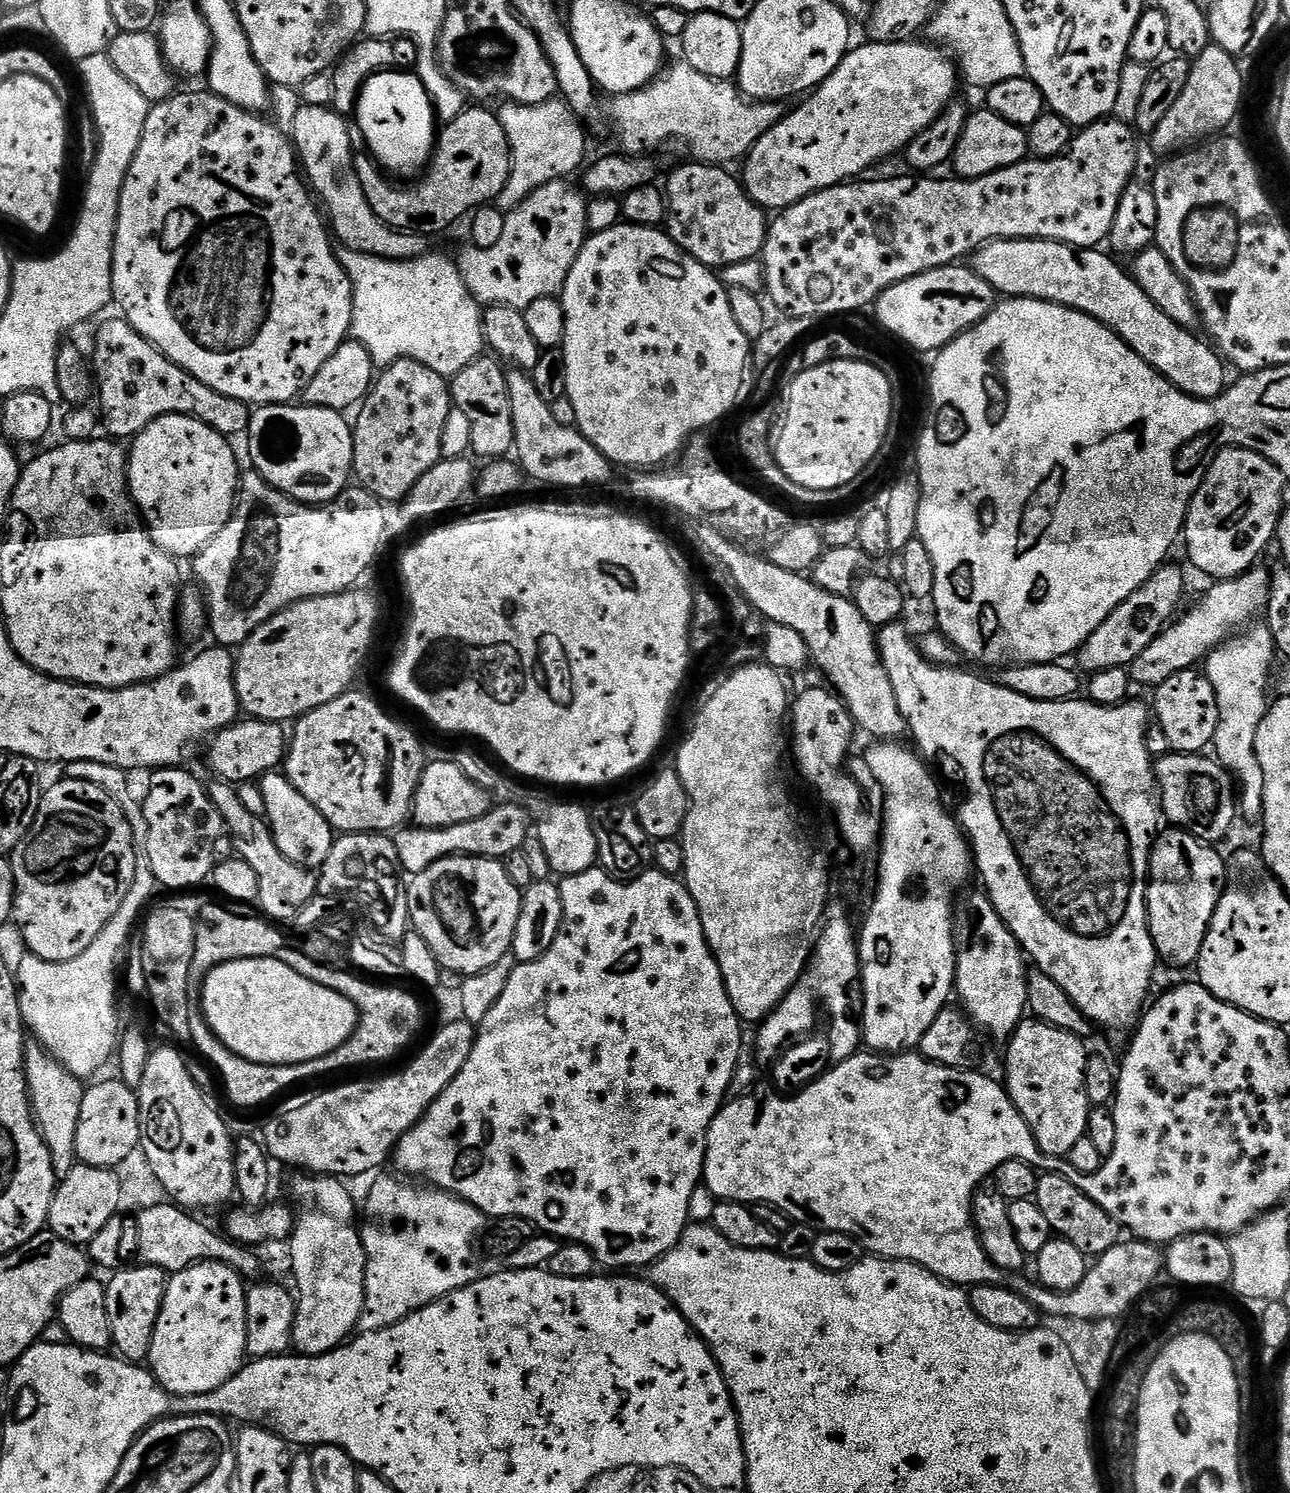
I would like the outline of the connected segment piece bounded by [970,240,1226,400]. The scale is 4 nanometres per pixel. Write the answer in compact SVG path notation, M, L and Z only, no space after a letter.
M991 240L989 244L983 244L972 253L970 267L978 274L978 278L987 282L1001 297L1045 300L1051 304L1073 308L1075 312L1094 318L1099 324L1104 324L1111 332L1121 336L1126 346L1130 346L1130 350L1138 354L1138 358L1145 360L1159 376L1166 377L1176 389L1187 396L1194 396L1198 400L1213 400L1220 395L1226 387L1226 364L1216 349L1203 339L1200 341L1198 337L1191 336L1193 333L1189 329L1166 318L1166 314L1162 314L1162 310L1158 310L1158 306L1154 306L1150 298L1146 298L1146 294L1136 285L1131 275L1125 269L1123 272L1115 264L1117 261L1111 255L1108 256L1103 256L1096 248L1072 248L1069 244L1059 244L1053 240Z

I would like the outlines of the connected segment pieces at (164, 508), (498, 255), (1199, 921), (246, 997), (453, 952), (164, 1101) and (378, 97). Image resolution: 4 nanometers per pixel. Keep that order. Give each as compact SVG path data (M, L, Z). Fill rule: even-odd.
M163 416L150 422L131 444L132 452L130 448L127 453L128 492L142 513L152 540L173 558L195 557L224 529L236 506L242 468L236 465L233 441L192 416Z
M567 179L555 180L542 186L505 215L506 230L502 238L489 248L469 247L464 257L459 257L460 272L464 276L466 286L472 297L481 305L501 304L507 308L528 308L530 302L538 302L538 298L556 296L563 293L564 283L582 250L584 241L588 239L588 200L579 187L571 188Z
M1183 830L1161 831L1152 846L1152 861L1148 863L1148 929L1161 961L1176 968L1191 969L1200 957L1206 930L1214 918L1214 910L1224 893L1226 883L1226 860L1216 853L1211 844Z
M263 956L227 961L203 978L202 1011L208 1026L230 1051L255 1064L301 1064L322 1058L352 1038L358 1013L356 1004L342 994L290 970L279 958Z
M447 856L434 862L426 870L411 877L412 885L407 885L408 918L411 927L430 946L434 958L441 969L457 972L461 977L473 976L498 962L498 958L509 955L512 950L514 926L518 926L521 889L510 882L503 863L487 856Z
M153 1047L150 1058L146 1062L146 1074L142 1074L142 1082L138 1089L140 1097L140 1147L144 1148L146 1157L150 1160L150 1166L153 1167L154 1174L157 1175L158 1182L164 1192L168 1191L173 1201L179 1204L185 1210L197 1210L196 1208L216 1208L219 1204L227 1202L231 1196L237 1195L236 1191L236 1175L234 1174L234 1162L236 1161L236 1150L234 1147L234 1136L228 1133L228 1128L224 1125L224 1120L218 1113L212 1109L213 1101L209 1097L204 1096L198 1090L198 1086L194 1082L194 1078L190 1078L190 1074L186 1070L186 1059L176 1048L159 1048Z
M380 70L377 71L375 76L370 77L364 87L359 89L358 95L360 96L356 100L356 124L355 127L358 129L360 127L360 132L364 135L364 140L368 143L368 148L372 151L372 156L377 160L379 167L383 169L385 173L391 174L393 177L396 176L412 176L417 172L417 174L423 173L425 171L426 165L431 161L434 155L434 149L436 147L436 141L438 139L438 117L436 114L436 109L432 103L432 98L430 95L430 88L427 83L419 75L411 76L408 72L396 72L397 70Z

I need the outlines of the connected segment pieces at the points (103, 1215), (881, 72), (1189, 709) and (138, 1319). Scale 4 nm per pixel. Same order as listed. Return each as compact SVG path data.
M77 1162L65 1176L59 1177L56 1193L50 1202L47 1231L71 1244L87 1246L94 1234L98 1234L98 1230L121 1211L120 1195L121 1187L113 1169Z
M864 42L861 48L853 47L846 55L844 55L838 67L825 78L816 88L807 93L799 101L800 105L791 112L785 111L784 117L774 125L770 130L766 130L766 134L762 134L762 138L758 138L756 145L749 150L744 164L744 176L742 175L742 183L744 191L748 193L749 200L765 210L783 210L792 204L796 204L802 198L806 198L815 192L821 192L827 188L832 188L836 184L842 184L851 181L853 178L860 178L865 175L867 168L875 166L879 160L884 160L887 156L903 153L904 147L910 143L915 136L922 134L922 130L926 130L930 125L944 113L945 108L953 103L956 92L956 76L958 80L958 68L955 63L941 49L933 46L931 43L916 44L920 42L905 42L903 44L873 44Z
M1187 668L1171 678L1166 678L1154 689L1154 720L1166 734L1166 742L1173 752L1185 752L1191 756L1203 753L1211 745L1218 730L1218 700L1214 698L1214 686L1207 676L1196 668Z
M145 1264L125 1267L117 1271L112 1281L106 1284L106 1314L110 1318L110 1330L115 1351L123 1359L133 1362L147 1361L150 1346L154 1338L154 1326L164 1301L166 1273L160 1268L151 1268Z

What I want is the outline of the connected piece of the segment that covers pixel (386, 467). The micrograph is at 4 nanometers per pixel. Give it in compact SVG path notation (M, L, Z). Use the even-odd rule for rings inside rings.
M399 360L387 365L377 375L371 392L355 413L352 470L355 479L360 479L357 480L359 487L365 488L381 502L402 502L412 495L420 479L442 458L442 430L446 427L446 418L450 418L453 406L449 381L442 374L430 370L430 366L417 360Z

